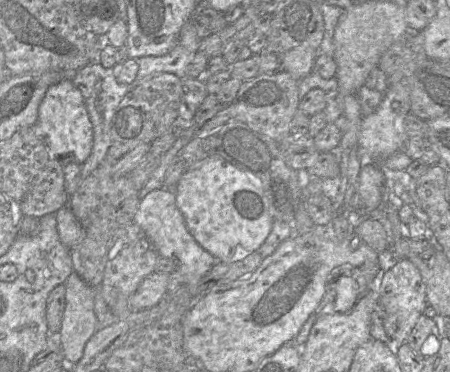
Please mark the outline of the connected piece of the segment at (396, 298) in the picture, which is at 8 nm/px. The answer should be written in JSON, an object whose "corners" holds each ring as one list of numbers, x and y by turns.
{"corners":[[401,259,386,271,379,289,379,310,386,333,394,346,406,342,417,320,422,315,425,303,425,282,420,271,410,259]]}

